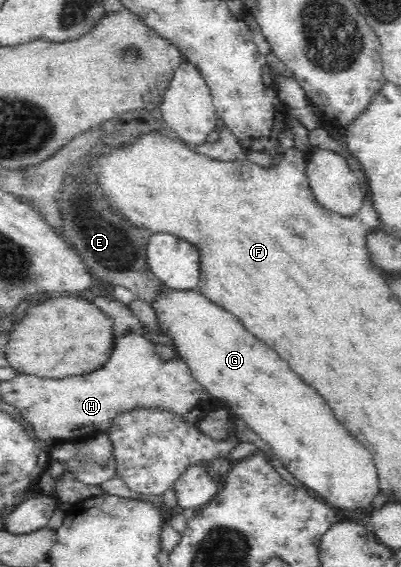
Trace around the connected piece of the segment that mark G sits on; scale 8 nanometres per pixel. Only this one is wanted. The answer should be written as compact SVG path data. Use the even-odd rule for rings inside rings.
M167 288L166 294L159 295L154 308L160 318L162 330L173 338L182 360L187 362L191 373L203 388L211 396L216 396L216 399L226 400L232 415L240 416L248 427L260 436L261 444L272 448L274 456L281 460L284 468L291 472L298 482L302 482L316 497L335 509L369 510L380 492L378 474L370 452L358 440L350 438L350 432L334 418L330 406L322 402L322 396L314 388L306 386L272 348L268 348L246 330L237 316L210 302L198 290L183 292Z

